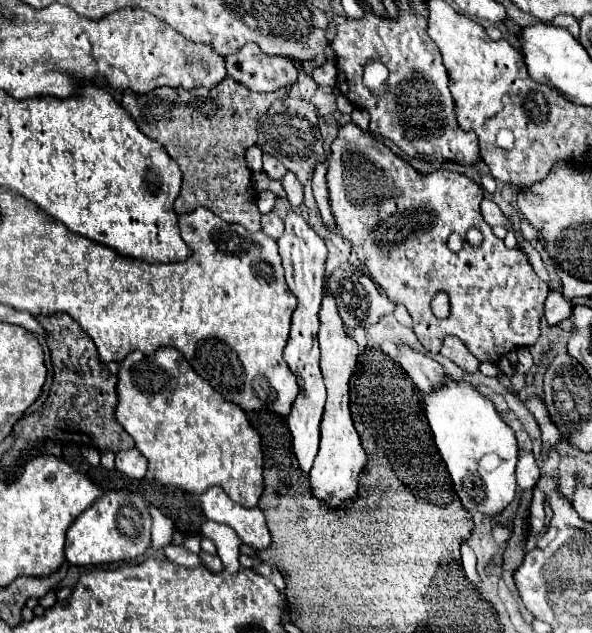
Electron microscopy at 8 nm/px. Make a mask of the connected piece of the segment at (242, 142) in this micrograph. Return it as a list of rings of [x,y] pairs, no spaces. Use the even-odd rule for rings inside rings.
[[[233,78],[221,80],[213,90],[195,88],[157,88],[137,96],[123,92],[121,106],[137,122],[139,130],[157,140],[183,172],[181,192],[175,200],[175,212],[189,214],[203,206],[219,218],[243,224],[249,232],[261,230],[261,212],[251,186],[251,170],[245,162],[245,150],[257,142],[257,120],[267,112],[275,98],[285,98],[289,88],[273,94],[257,94],[245,90]]]

